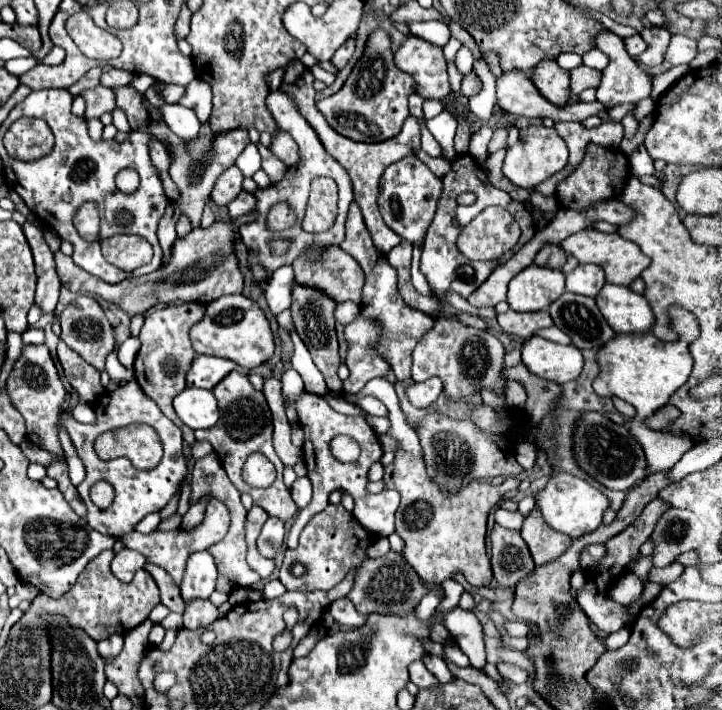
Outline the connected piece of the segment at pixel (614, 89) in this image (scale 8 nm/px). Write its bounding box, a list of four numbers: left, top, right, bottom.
[593,30,649,106]

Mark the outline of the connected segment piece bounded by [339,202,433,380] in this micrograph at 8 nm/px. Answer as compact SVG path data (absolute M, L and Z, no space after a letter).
M353 202L349 206L349 214L347 214L347 228L345 228L345 240L339 244L341 250L345 250L347 254L351 254L363 268L365 272L365 286L363 286L363 300L361 300L361 314L365 318L377 320L377 324L381 326L381 336L379 342L375 344L375 352L381 354L397 380L407 380L411 378L411 352L413 346L421 340L421 334L425 334L425 330L429 326L433 326L433 318L407 306L403 302L403 298L399 296L397 290L397 270L389 266L389 262L385 260L385 256L381 252L377 252L373 248L373 241L365 224L361 218L361 210L359 206Z

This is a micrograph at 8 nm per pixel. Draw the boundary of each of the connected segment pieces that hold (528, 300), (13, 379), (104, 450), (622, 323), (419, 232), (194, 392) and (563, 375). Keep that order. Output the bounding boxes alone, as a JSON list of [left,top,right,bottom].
[[507,266,565,312],[5,344,65,454],[95,424,163,470],[595,284,655,332],[379,154,443,244],[173,388,219,430],[523,336,583,384]]

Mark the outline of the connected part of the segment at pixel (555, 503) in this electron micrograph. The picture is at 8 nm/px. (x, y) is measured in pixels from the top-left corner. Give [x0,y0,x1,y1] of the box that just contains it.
[535,474,609,538]

